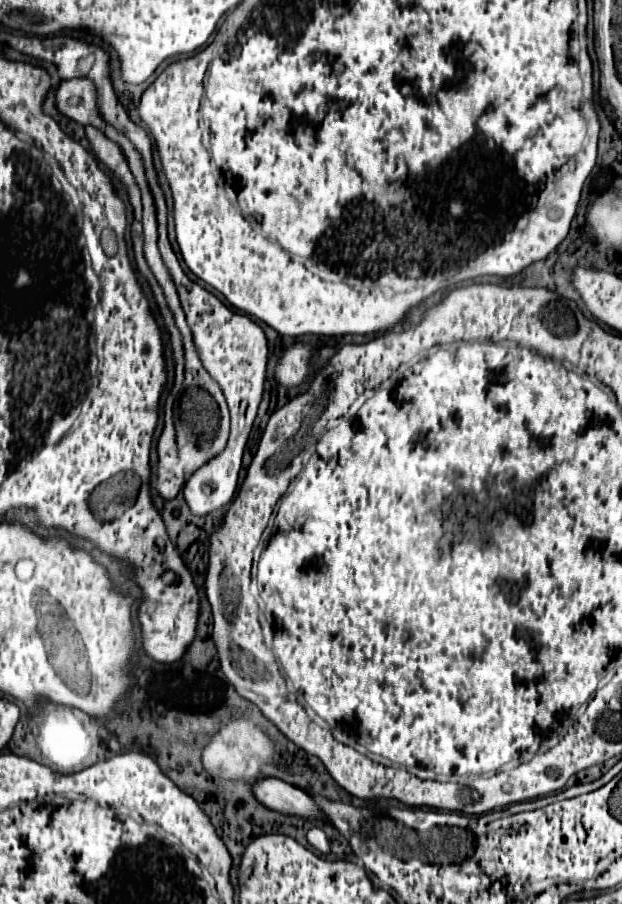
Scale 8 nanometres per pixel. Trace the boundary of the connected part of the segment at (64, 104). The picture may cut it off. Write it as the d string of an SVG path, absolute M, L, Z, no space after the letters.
M74 78L64 80L56 92L56 104L58 110L68 116L70 120L76 120L80 124L94 124L96 128L104 128L106 120L98 116L98 92L90 80Z

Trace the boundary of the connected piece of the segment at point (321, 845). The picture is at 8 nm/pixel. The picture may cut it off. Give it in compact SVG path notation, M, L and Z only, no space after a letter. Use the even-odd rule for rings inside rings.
M312 828L312 830L308 832L308 842L310 842L314 848L318 848L322 854L328 852L328 840L326 840L326 834L324 834L320 828Z

